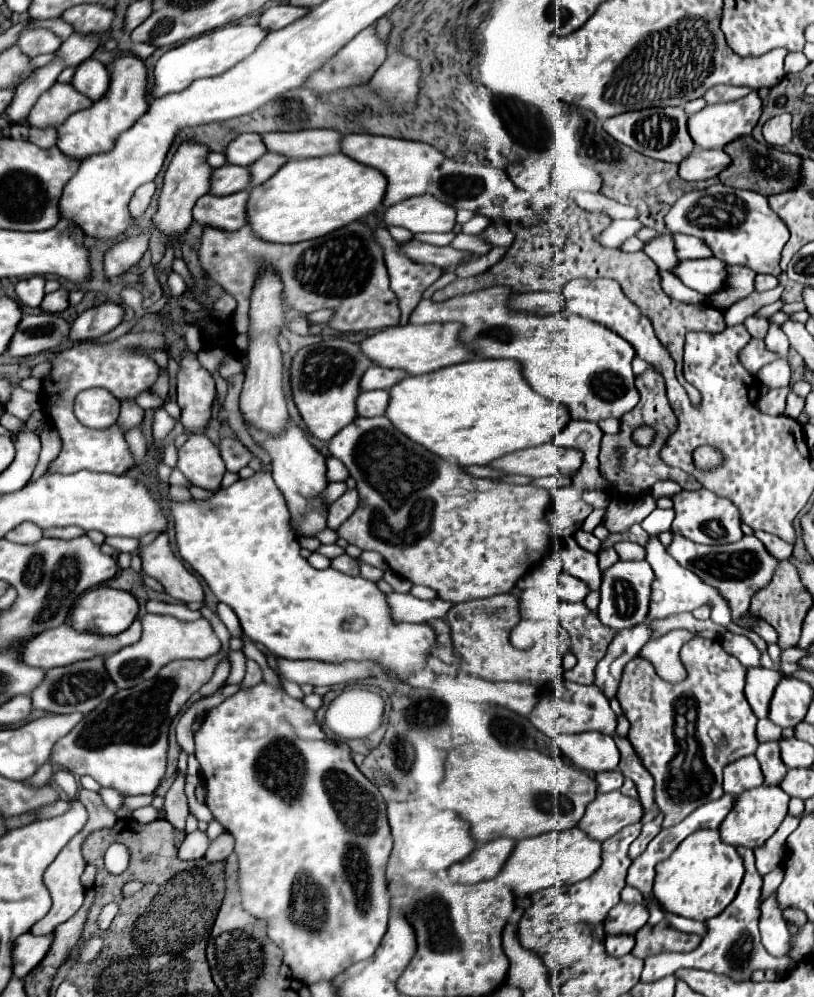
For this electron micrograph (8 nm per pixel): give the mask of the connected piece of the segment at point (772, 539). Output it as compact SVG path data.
M758 530L758 532L756 532L756 538L762 540L762 542L766 544L768 552L770 552L772 556L776 556L776 558L788 558L788 556L792 554L792 544L788 544L786 540L780 540L780 538L774 536L774 534L768 534L768 532Z

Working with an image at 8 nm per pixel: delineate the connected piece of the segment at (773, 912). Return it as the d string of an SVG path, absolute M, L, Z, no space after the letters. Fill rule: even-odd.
M772 892L760 906L760 936L764 948L772 956L784 956L790 950L790 932L786 928L782 910L778 908L776 892Z

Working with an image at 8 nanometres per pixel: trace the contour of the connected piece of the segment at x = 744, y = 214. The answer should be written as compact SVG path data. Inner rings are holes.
M724 184L684 194L670 208L666 226L674 234L690 234L704 240L714 256L726 264L748 264L754 272L780 272L780 252L790 236L786 224L770 208L766 196L752 190L736 190Z

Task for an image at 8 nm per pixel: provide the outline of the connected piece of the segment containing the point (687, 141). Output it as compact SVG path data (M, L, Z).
M646 108L646 110L624 112L624 114L608 118L604 122L604 130L614 140L634 148L636 152L642 152L644 156L680 164L694 150L694 142L688 134L686 120L688 120L688 116L686 116L684 108Z

